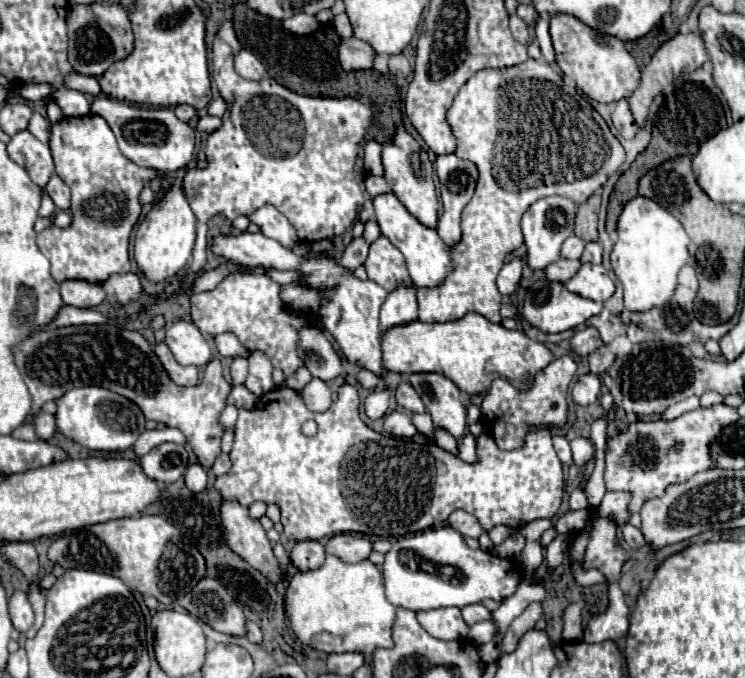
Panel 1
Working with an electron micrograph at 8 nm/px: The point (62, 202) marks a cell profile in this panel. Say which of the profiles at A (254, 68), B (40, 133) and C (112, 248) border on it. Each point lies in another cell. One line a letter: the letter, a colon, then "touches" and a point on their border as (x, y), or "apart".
A: apart
B: apart
C: touches (66, 185)

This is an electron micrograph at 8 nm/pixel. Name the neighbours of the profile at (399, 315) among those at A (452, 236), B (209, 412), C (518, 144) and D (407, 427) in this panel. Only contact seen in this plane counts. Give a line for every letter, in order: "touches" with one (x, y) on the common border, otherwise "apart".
A: apart
B: apart
C: touches (417, 303)
D: apart

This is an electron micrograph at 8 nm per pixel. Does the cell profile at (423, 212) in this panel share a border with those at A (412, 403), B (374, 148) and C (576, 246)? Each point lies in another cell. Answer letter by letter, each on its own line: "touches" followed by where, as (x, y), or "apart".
A: apart
B: touches (381, 160)
C: apart

